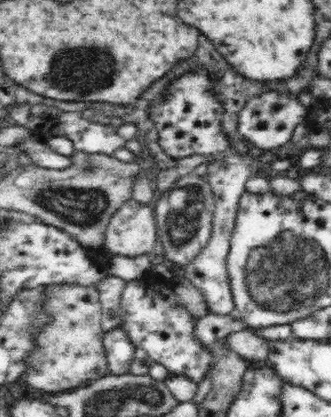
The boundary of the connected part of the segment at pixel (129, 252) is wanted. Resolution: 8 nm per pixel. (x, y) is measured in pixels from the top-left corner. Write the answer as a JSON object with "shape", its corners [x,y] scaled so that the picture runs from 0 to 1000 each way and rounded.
{"shape":[[[405,477],[381,484],[344,511],[314,568],[299,597],[269,600],[314,631],[338,609],[387,616],[453,609],[474,571],[462,489],[432,489]]]}

